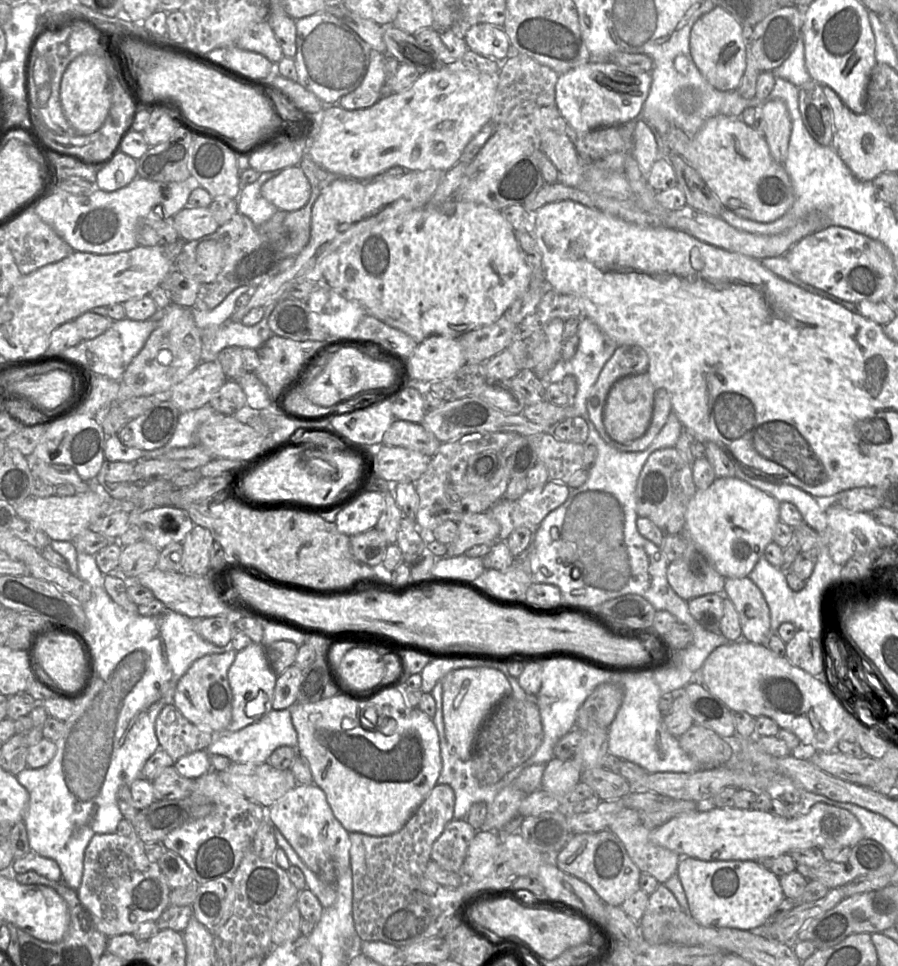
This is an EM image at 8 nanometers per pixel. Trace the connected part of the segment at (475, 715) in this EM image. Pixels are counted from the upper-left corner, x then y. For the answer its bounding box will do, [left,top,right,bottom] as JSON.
[442,667,512,760]

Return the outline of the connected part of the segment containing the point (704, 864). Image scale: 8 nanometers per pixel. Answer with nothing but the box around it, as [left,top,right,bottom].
[676,857,784,931]

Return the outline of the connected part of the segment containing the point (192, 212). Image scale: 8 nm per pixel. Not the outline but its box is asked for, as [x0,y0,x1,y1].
[173,206,220,241]

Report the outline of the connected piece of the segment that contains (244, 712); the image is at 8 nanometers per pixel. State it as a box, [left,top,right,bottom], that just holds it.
[228,642,278,731]

